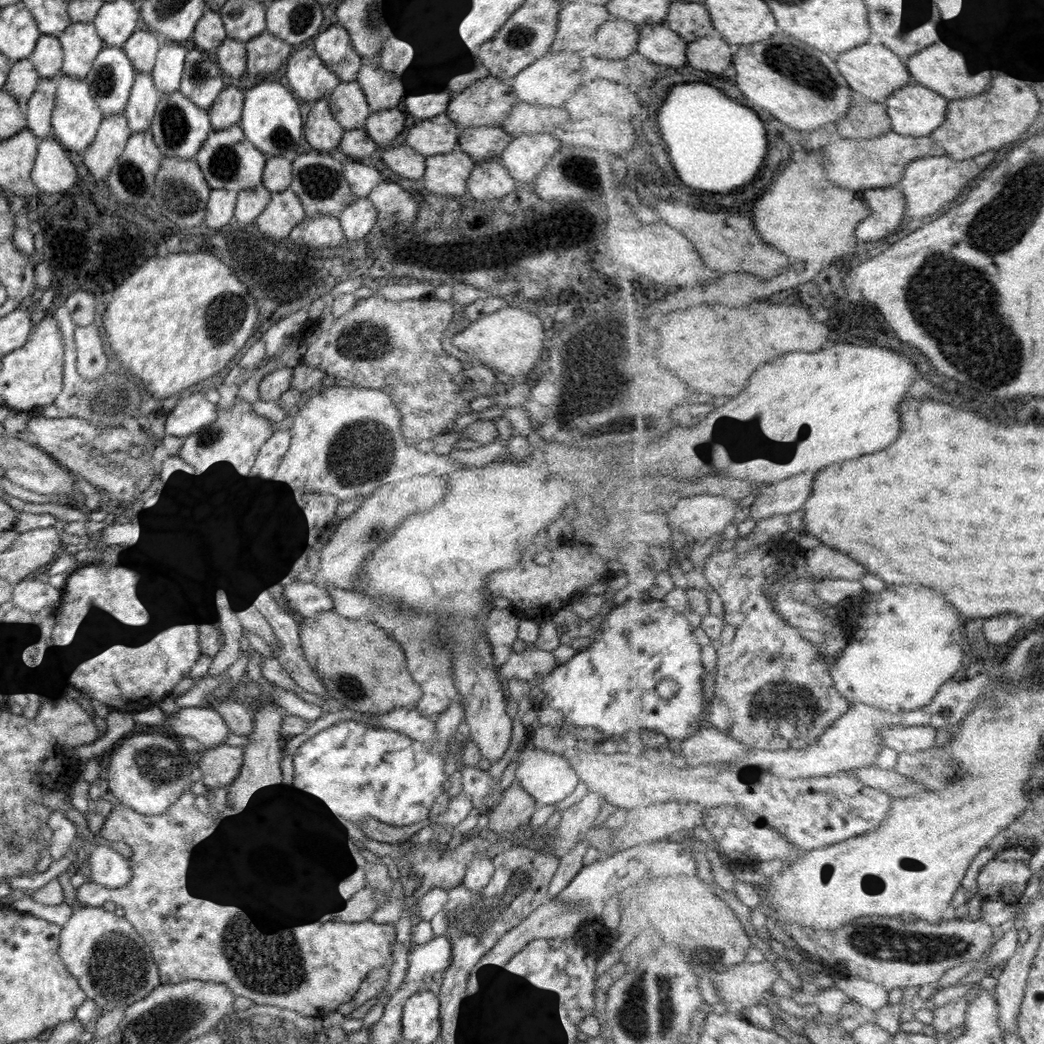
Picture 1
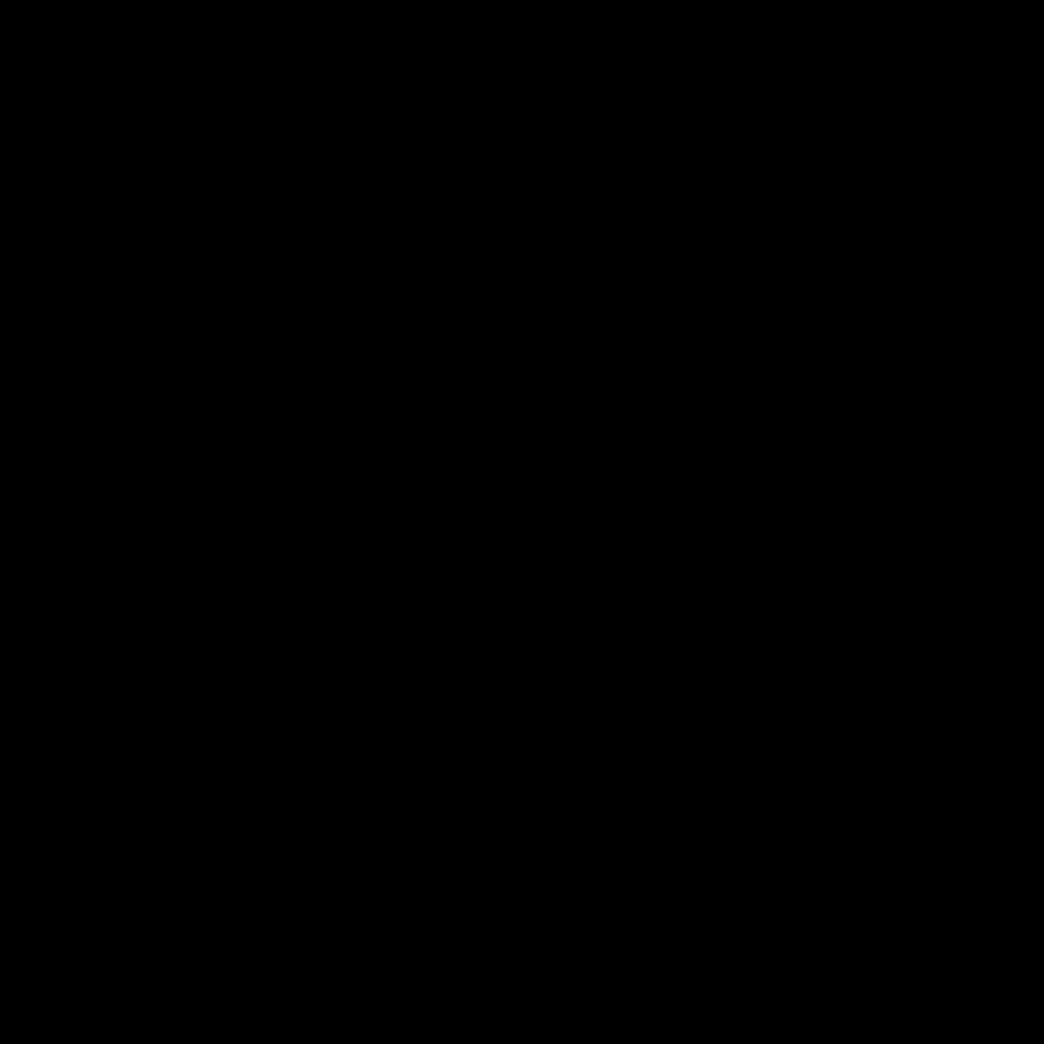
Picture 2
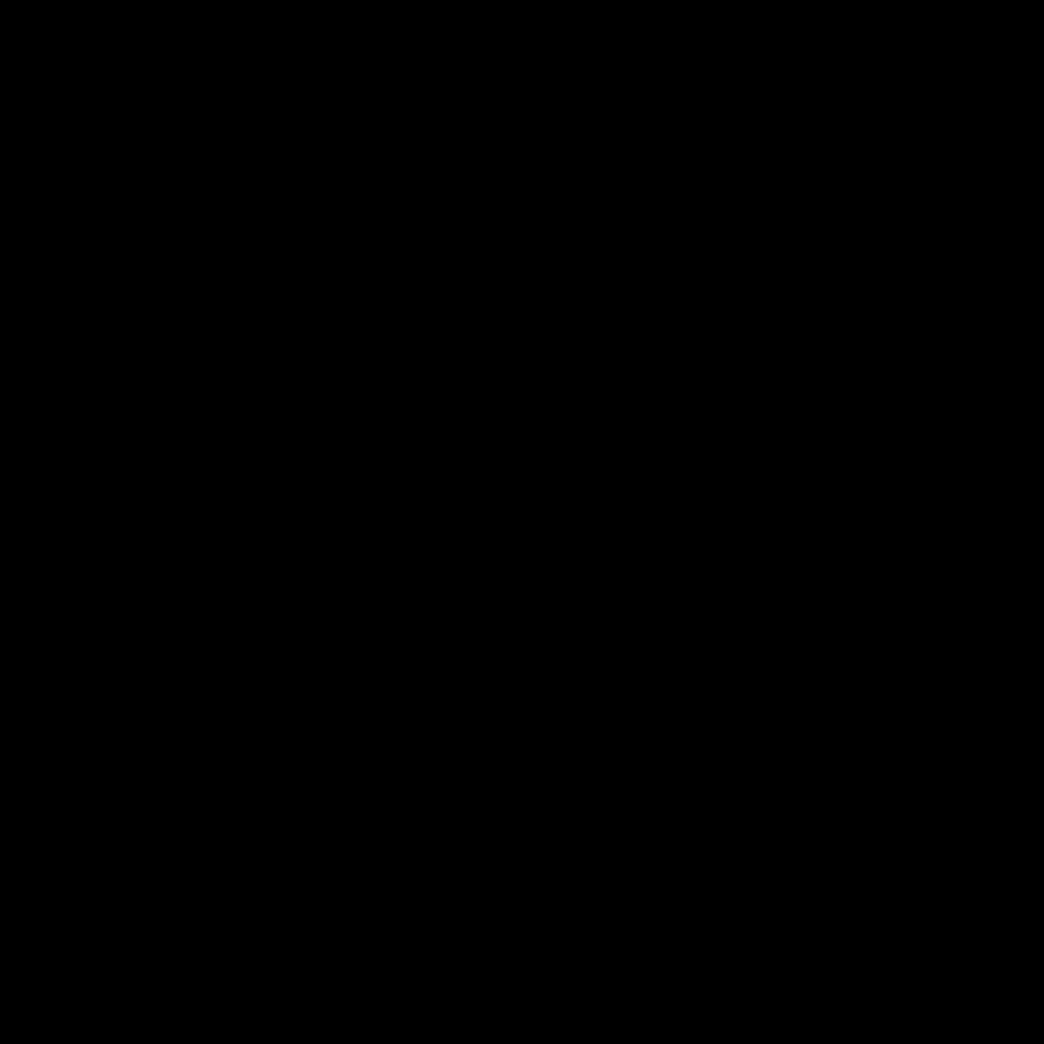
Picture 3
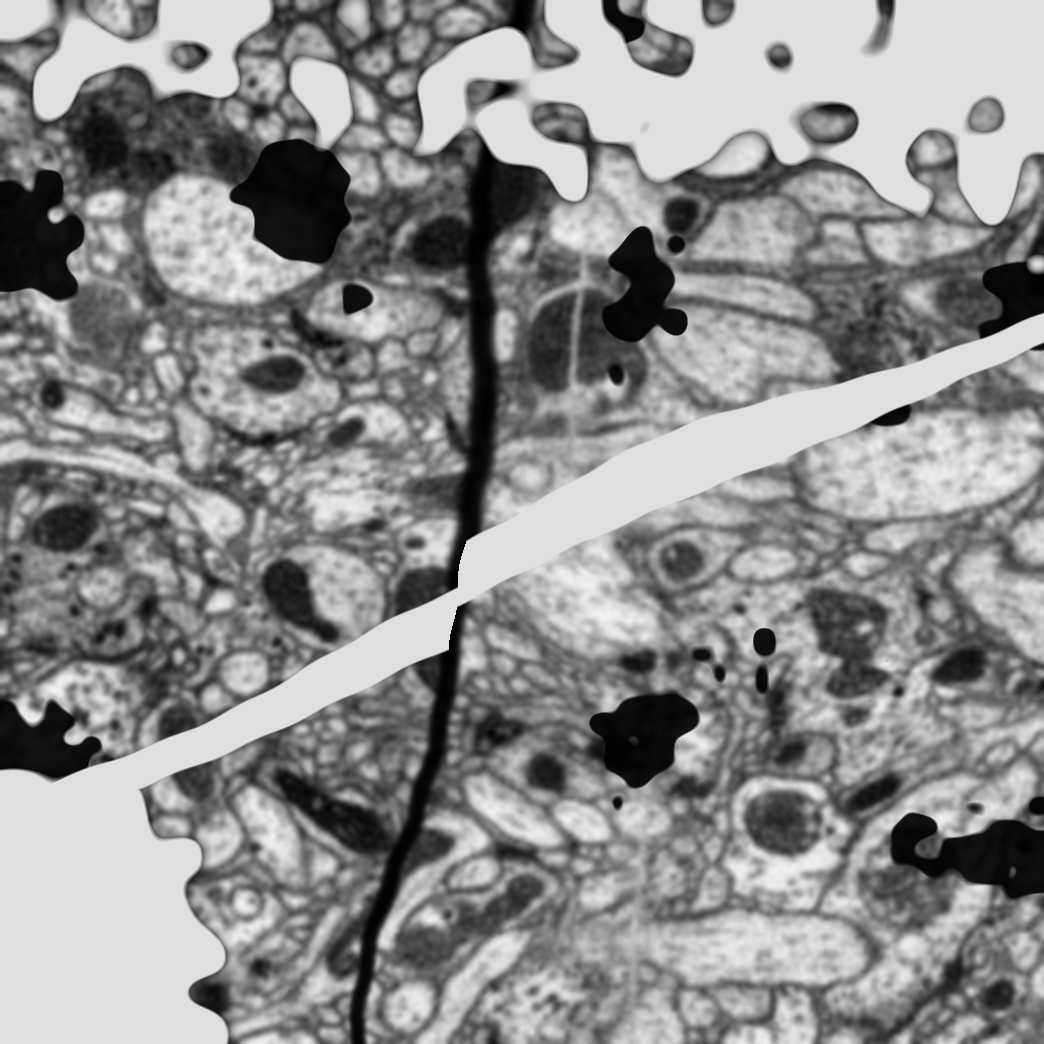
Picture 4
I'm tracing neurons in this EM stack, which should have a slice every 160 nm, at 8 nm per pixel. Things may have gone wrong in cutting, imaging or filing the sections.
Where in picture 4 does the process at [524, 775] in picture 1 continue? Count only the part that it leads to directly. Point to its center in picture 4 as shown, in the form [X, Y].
[586, 823]

